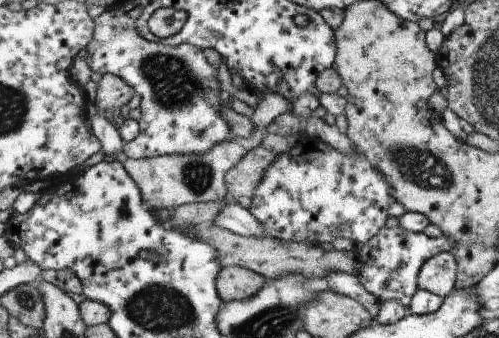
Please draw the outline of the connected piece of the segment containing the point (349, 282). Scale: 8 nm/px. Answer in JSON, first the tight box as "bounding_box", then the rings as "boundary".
{"bounding_box":[325,271,381,318],"boundary":[[[333,271],[332,273],[327,273],[325,279],[328,282],[329,290],[338,295],[357,299],[376,318],[380,311],[381,302],[363,286],[357,274]]]}

